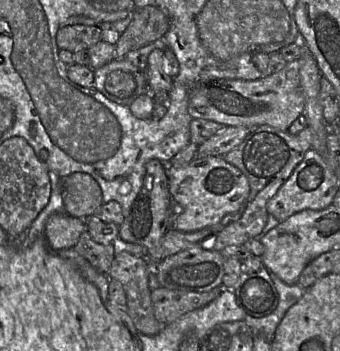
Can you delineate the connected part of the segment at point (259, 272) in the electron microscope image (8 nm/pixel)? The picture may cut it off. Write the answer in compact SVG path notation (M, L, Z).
M250 256L241 261L241 275L233 290L237 304L247 315L260 318L271 314L279 296L270 277L270 271L261 258Z

